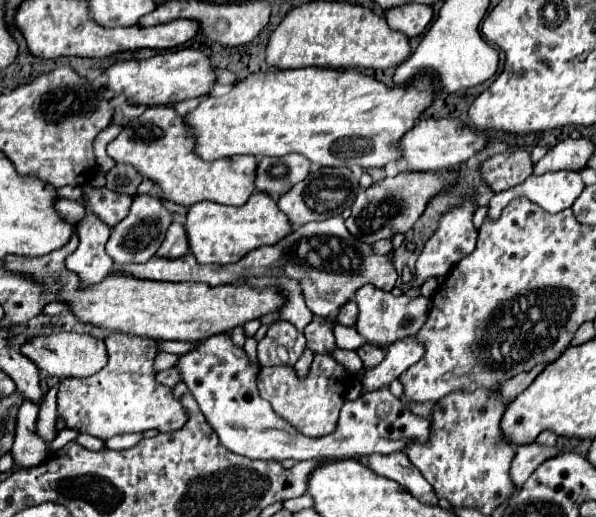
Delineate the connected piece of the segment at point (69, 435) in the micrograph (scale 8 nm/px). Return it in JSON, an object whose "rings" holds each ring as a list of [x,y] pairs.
{"rings":[[[65,427],[63,431],[59,431],[59,435],[57,435],[57,439],[55,441],[51,441],[51,451],[55,452],[59,447],[63,447],[67,441],[73,441],[77,437],[77,431],[73,431],[73,429],[69,429],[69,427]]]}

